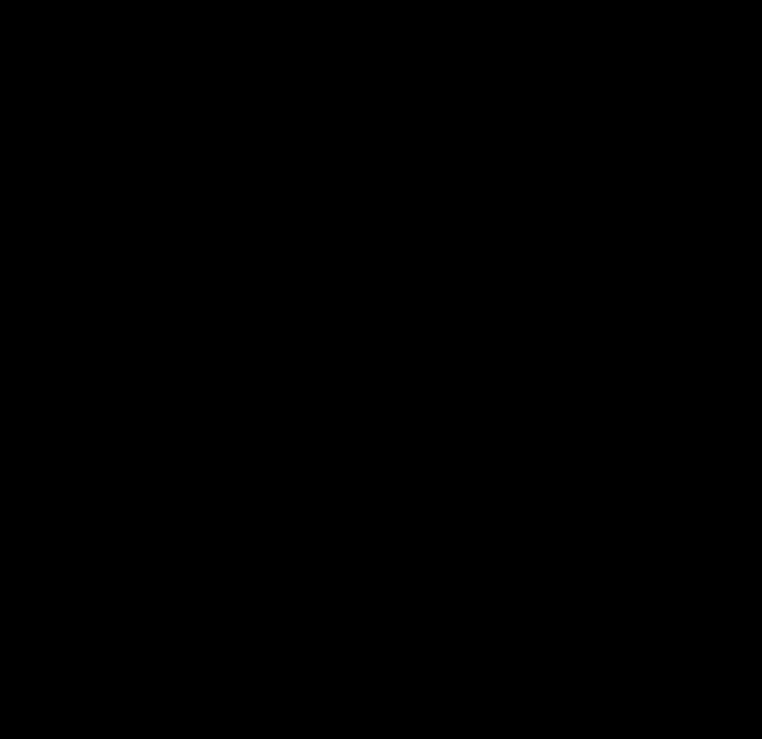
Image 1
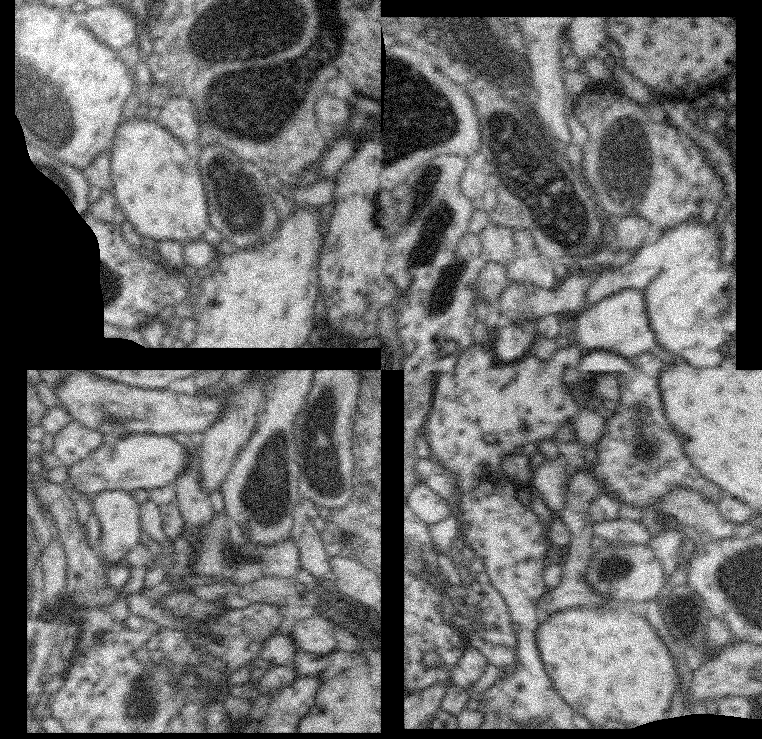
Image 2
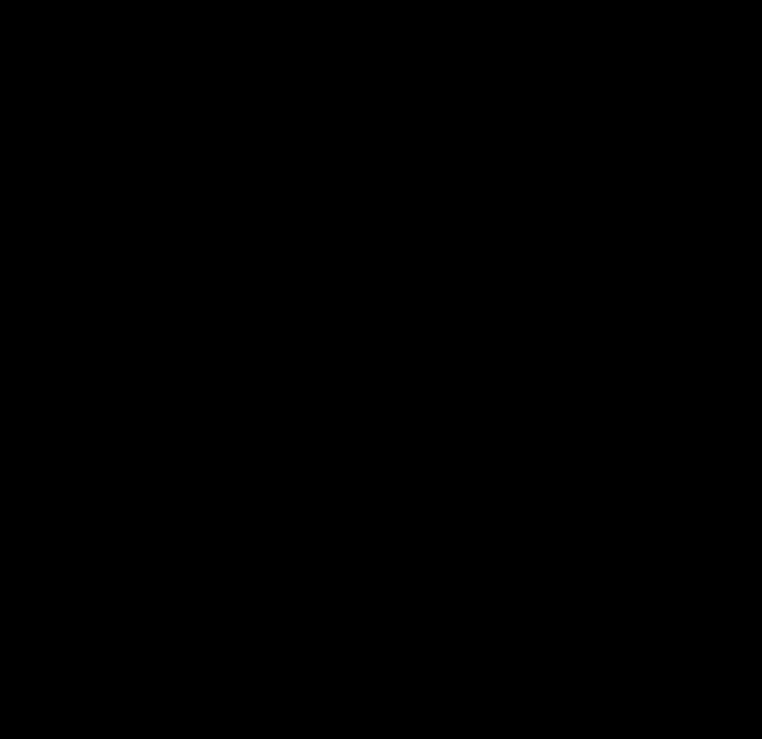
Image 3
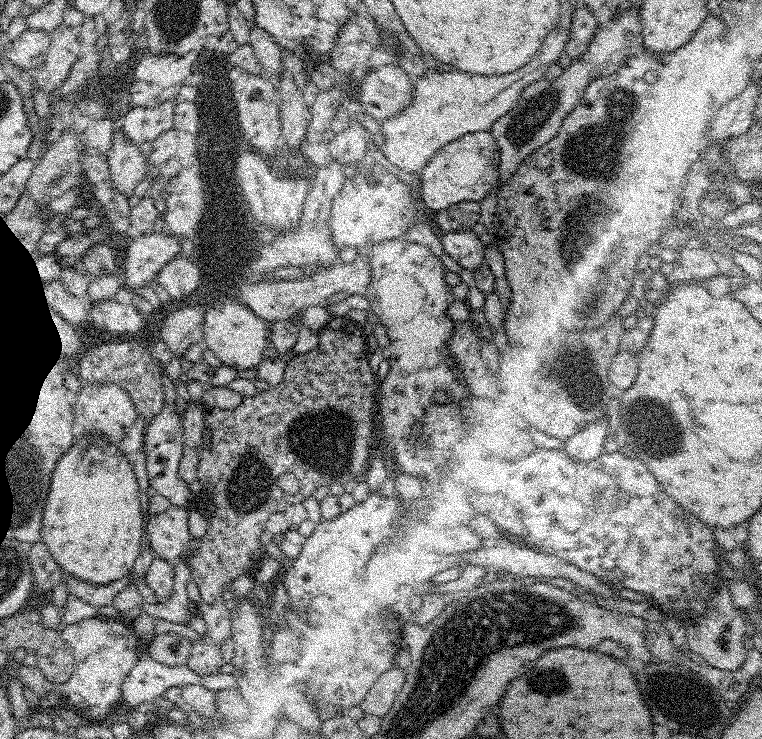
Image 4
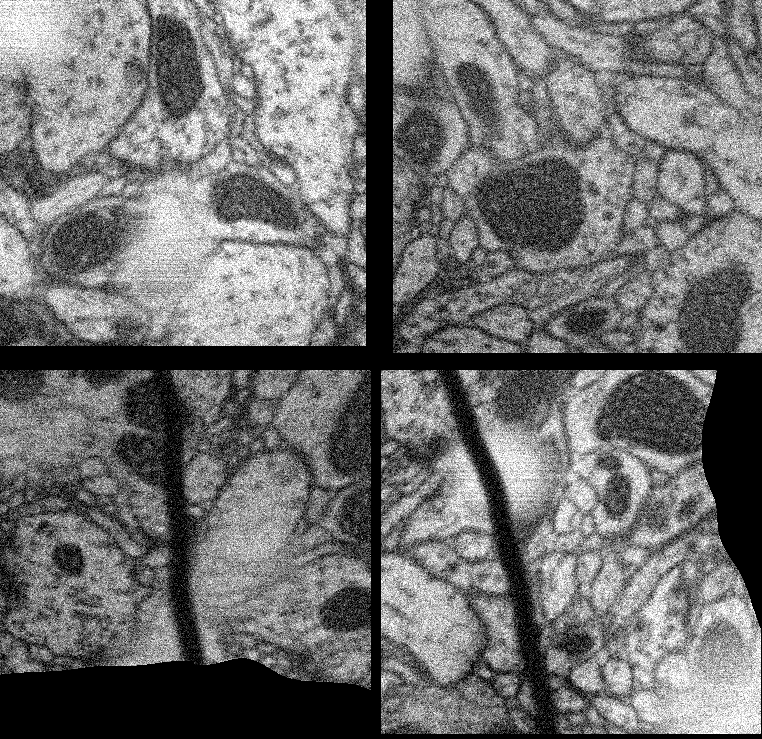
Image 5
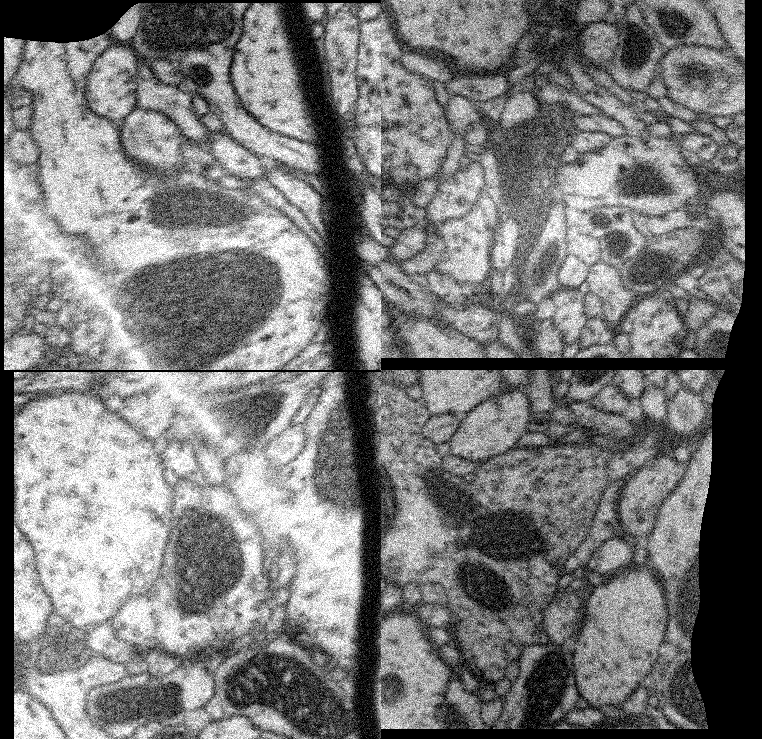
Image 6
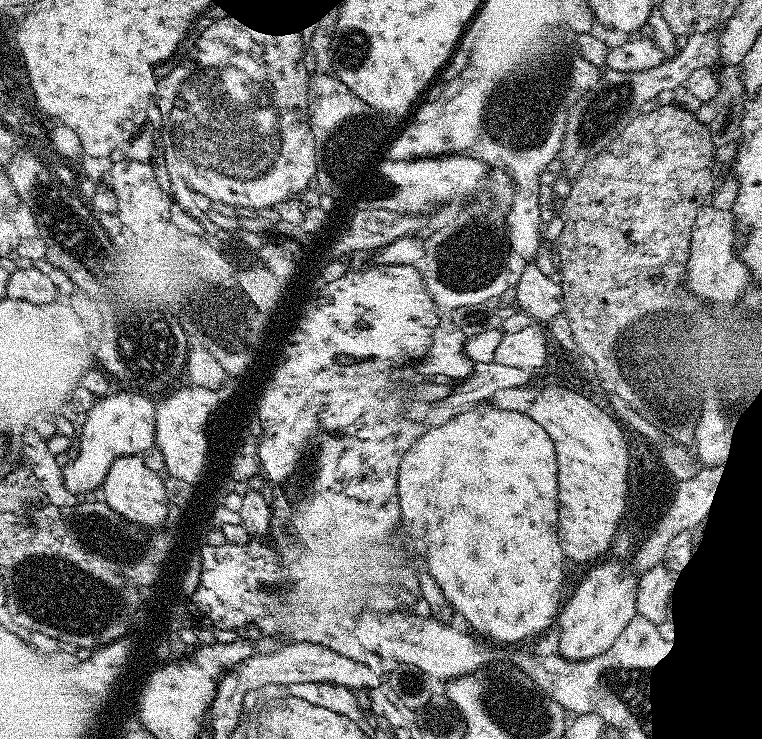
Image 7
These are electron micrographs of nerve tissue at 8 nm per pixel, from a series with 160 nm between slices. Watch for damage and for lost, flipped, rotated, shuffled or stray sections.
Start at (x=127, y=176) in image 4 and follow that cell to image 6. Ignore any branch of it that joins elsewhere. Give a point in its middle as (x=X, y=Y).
(x=602, y=279)

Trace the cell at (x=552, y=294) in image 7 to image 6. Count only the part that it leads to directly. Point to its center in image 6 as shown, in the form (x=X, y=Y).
(x=16, y=356)

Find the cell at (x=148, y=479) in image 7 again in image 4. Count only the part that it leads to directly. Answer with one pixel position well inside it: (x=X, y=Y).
(x=237, y=335)

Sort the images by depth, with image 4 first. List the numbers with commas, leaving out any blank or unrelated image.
4, 6, 5, 2, 7

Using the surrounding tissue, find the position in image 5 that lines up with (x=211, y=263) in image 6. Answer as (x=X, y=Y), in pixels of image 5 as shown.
(x=528, y=172)

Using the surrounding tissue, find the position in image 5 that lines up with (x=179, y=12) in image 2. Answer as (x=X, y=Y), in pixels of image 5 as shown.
(x=214, y=379)

